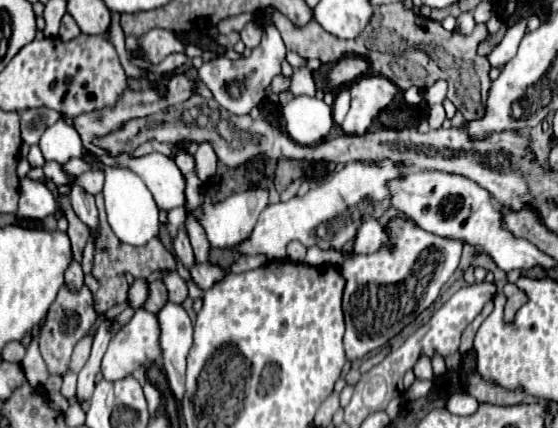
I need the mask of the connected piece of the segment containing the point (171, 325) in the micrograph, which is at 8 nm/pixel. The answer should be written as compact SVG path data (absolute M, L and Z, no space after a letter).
M167 302L159 310L157 318L161 324L163 368L173 396L181 400L185 394L185 360L193 342L193 324L183 306L173 302Z

